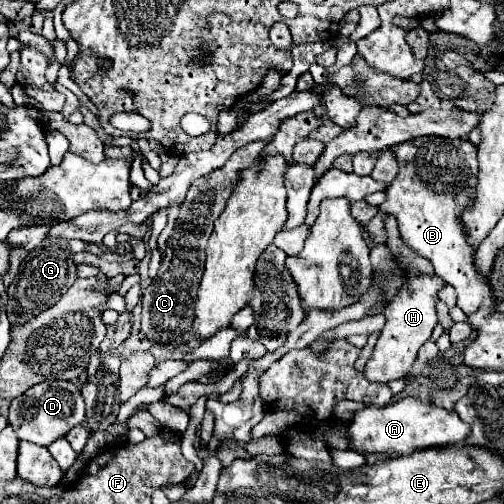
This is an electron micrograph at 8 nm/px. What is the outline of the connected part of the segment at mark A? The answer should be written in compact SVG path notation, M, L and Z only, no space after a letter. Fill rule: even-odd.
M414 396L400 398L382 408L366 406L364 410L356 412L356 416L348 426L350 450L356 450L360 454L394 452L396 456L406 456L418 448L430 448L430 446L438 448L438 446L458 444L468 438L468 432L472 432L472 428L468 428L468 424L464 424L454 410L448 412L446 408L440 408L432 402L422 402Z

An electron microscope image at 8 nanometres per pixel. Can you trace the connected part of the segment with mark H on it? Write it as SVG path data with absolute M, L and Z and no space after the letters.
M408 276L400 292L390 300L386 306L386 326L382 328L378 342L374 346L372 358L366 362L364 376L372 382L388 384L398 378L406 378L410 368L416 362L418 348L432 336L432 330L438 322L436 318L436 302L438 302L438 288L444 282L438 276Z

